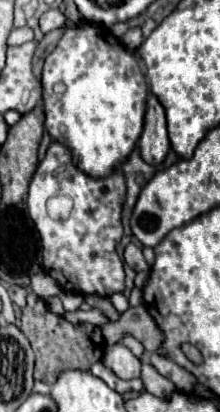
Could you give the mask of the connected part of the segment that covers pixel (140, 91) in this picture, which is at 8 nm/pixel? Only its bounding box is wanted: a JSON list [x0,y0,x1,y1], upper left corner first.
[42,24,148,178]

